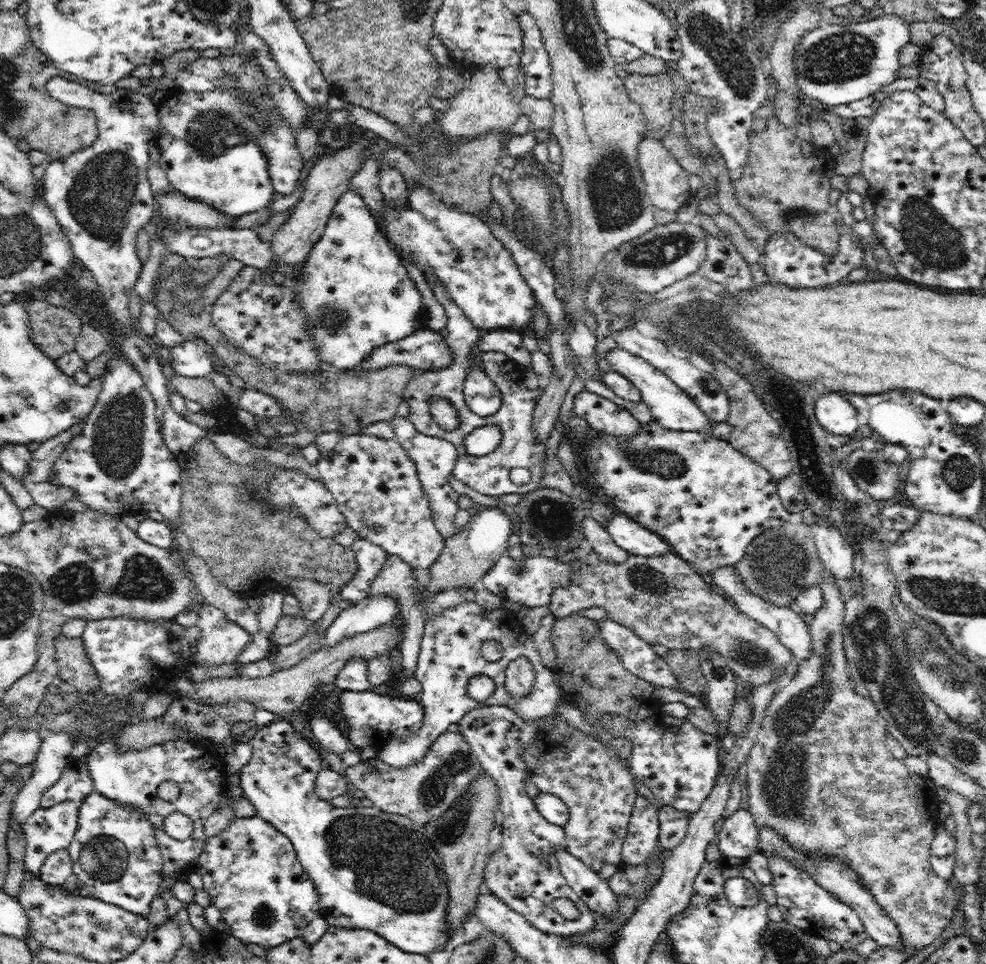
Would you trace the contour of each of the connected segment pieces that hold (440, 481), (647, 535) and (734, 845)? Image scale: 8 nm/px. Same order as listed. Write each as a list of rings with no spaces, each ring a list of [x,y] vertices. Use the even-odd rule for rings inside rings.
[[[396,415],[394,419],[388,422],[394,429],[396,440],[402,448],[408,451],[408,456],[416,465],[416,473],[418,473],[418,479],[422,483],[424,495],[428,497],[428,505],[430,505],[430,511],[432,511],[432,517],[434,517],[434,524],[438,532],[445,539],[451,537],[457,532],[454,526],[454,516],[456,516],[460,506],[457,503],[459,494],[450,487],[448,476],[452,475],[455,460],[457,459],[457,448],[443,438],[418,432],[410,419]]]
[[[615,512],[608,523],[607,531],[613,541],[626,550],[629,556],[650,558],[664,556],[671,551],[671,546],[659,534],[644,528],[624,512]]]
[[[739,808],[725,820],[716,844],[725,858],[744,859],[758,853],[758,836],[758,827],[749,809]]]

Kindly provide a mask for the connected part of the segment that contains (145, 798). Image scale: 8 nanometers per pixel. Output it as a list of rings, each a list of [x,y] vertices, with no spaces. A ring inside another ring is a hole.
[[[115,737],[106,738],[84,757],[94,789],[105,798],[128,808],[144,811],[156,832],[156,840],[163,857],[163,876],[177,877],[180,870],[197,871],[199,856],[205,844],[204,826],[207,819],[220,806],[227,790],[224,773],[227,772],[225,756],[219,755],[213,739],[205,741],[166,740],[145,750],[118,749]],[[164,781],[174,781],[180,787],[176,802],[166,802],[158,796],[158,787]],[[172,812],[190,816],[193,834],[186,840],[172,839],[164,831],[164,820]]]

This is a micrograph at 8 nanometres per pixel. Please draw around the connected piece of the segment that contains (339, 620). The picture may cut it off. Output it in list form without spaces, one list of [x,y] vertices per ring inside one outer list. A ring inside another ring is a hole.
[[[366,597],[338,613],[323,636],[322,647],[333,647],[343,638],[384,626],[392,620],[397,620],[398,612],[398,601],[394,597]]]

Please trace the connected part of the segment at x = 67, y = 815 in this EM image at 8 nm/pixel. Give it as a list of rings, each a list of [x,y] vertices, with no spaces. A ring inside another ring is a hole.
[[[66,800],[65,802],[50,806],[50,808],[38,808],[27,818],[22,826],[26,839],[25,868],[33,875],[38,875],[44,861],[56,850],[67,850],[72,844],[75,833],[78,831],[80,803]]]

